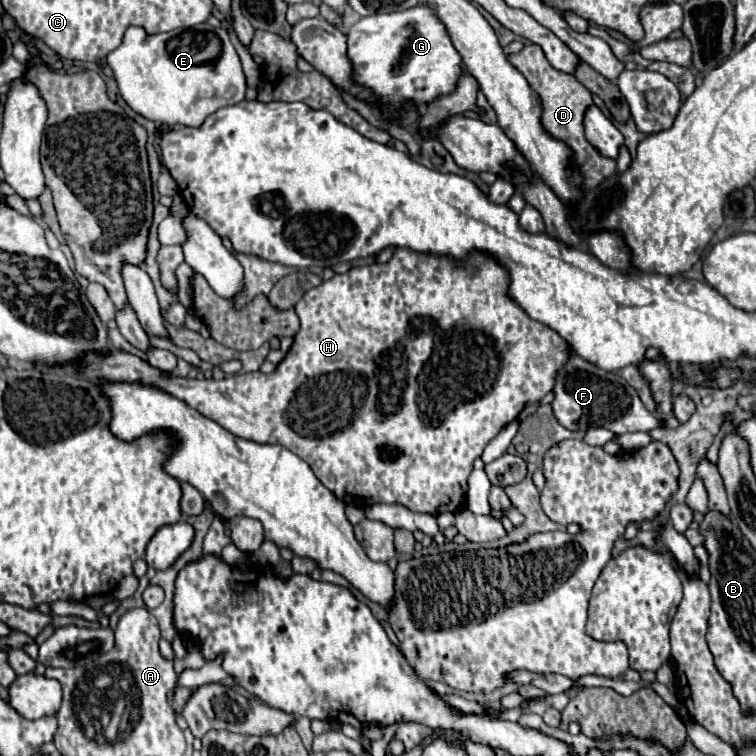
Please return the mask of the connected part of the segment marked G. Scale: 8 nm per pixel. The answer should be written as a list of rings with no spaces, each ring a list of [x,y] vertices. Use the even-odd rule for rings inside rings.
[[[416,6],[394,14],[374,14],[360,18],[360,22],[356,22],[348,30],[348,58],[354,64],[356,82],[370,88],[376,96],[388,102],[388,110],[382,112],[384,118],[392,118],[392,108],[402,106],[406,102],[428,104],[438,96],[450,94],[456,88],[458,76],[462,74],[462,58],[452,46],[444,24],[436,18],[436,14],[430,8],[424,6]]]

